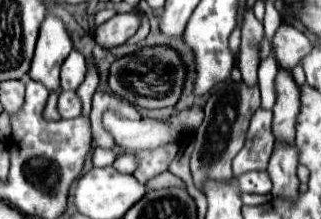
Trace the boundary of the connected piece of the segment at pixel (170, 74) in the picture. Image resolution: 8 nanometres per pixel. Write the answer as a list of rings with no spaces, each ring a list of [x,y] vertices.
[[[145,47],[139,49],[137,53],[125,55],[113,61],[109,73],[109,89],[115,95],[143,109],[173,107],[181,95],[183,81],[185,81],[185,69],[179,61],[179,55],[169,47]]]

